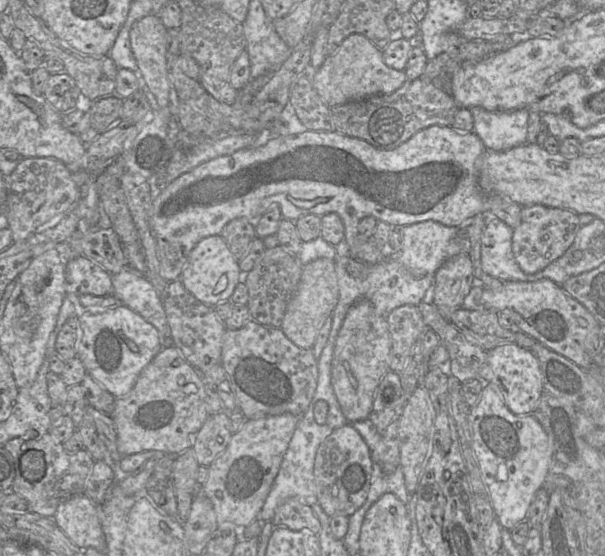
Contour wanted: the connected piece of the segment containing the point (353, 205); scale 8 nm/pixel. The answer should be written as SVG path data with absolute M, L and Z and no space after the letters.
M432 125L392 150L377 149L365 140L336 131L307 130L297 135L275 137L257 148L244 148L216 157L180 175L153 198L152 215L160 275L168 282L180 280L189 255L200 240L220 235L224 226L235 218L244 217L256 222L272 203L278 204L282 218L291 221L309 214L338 214L344 225L343 247L346 251L356 241L358 223L366 216L373 216L391 227L426 220L461 227L473 216L482 213L497 217L514 229L520 224L522 206L504 195L487 193L479 185L479 162L485 150L474 132L461 133L451 126Z

